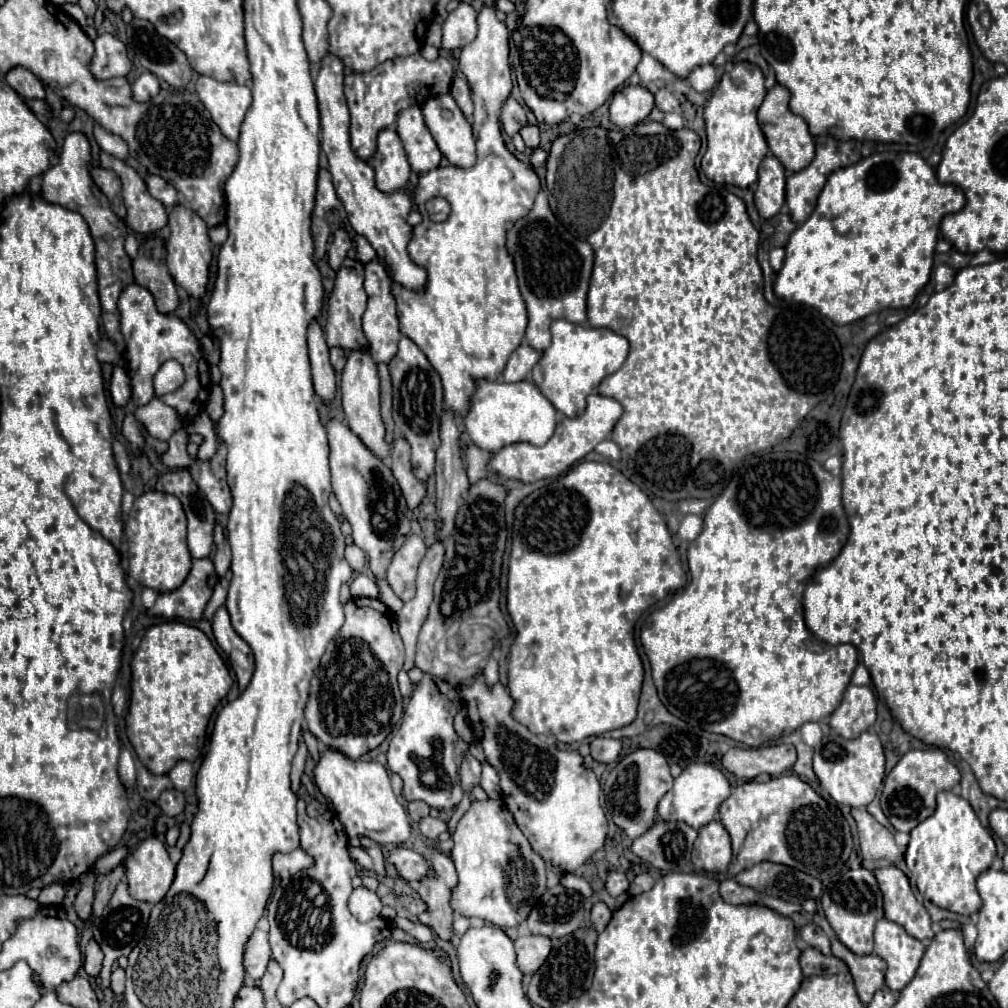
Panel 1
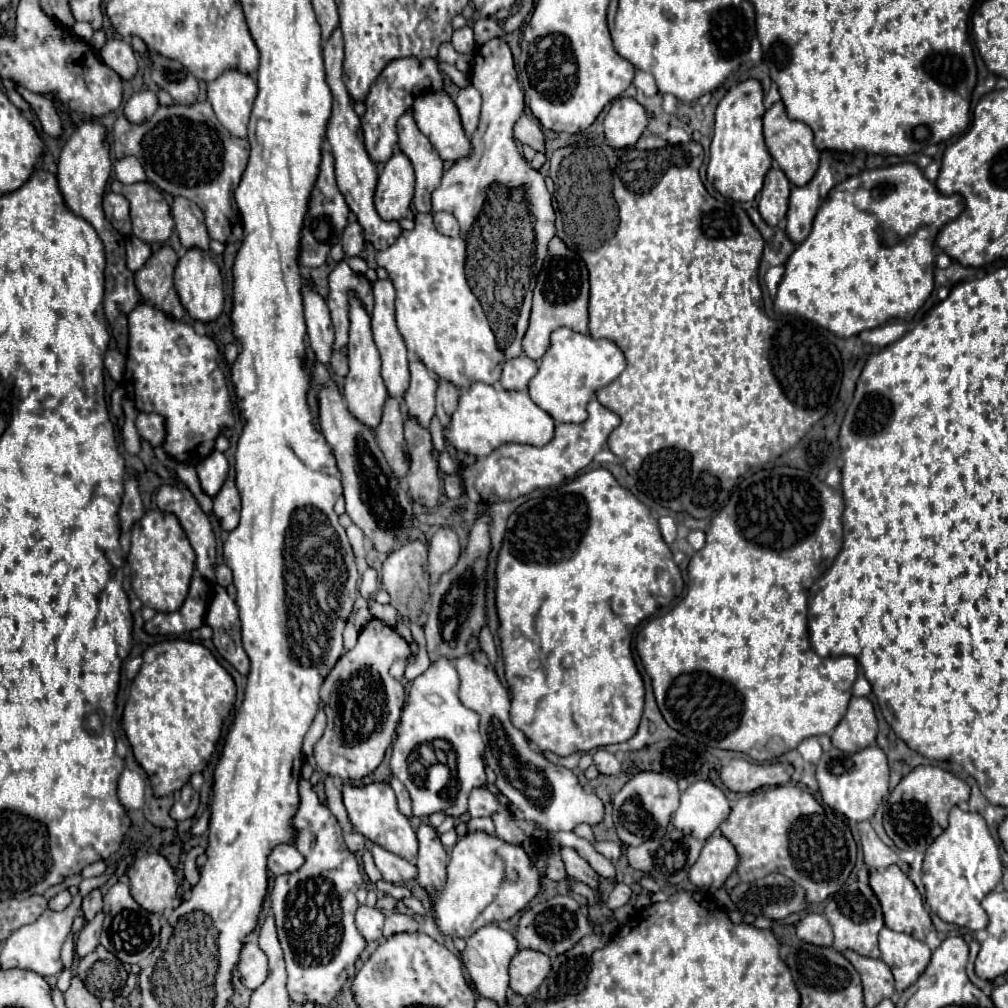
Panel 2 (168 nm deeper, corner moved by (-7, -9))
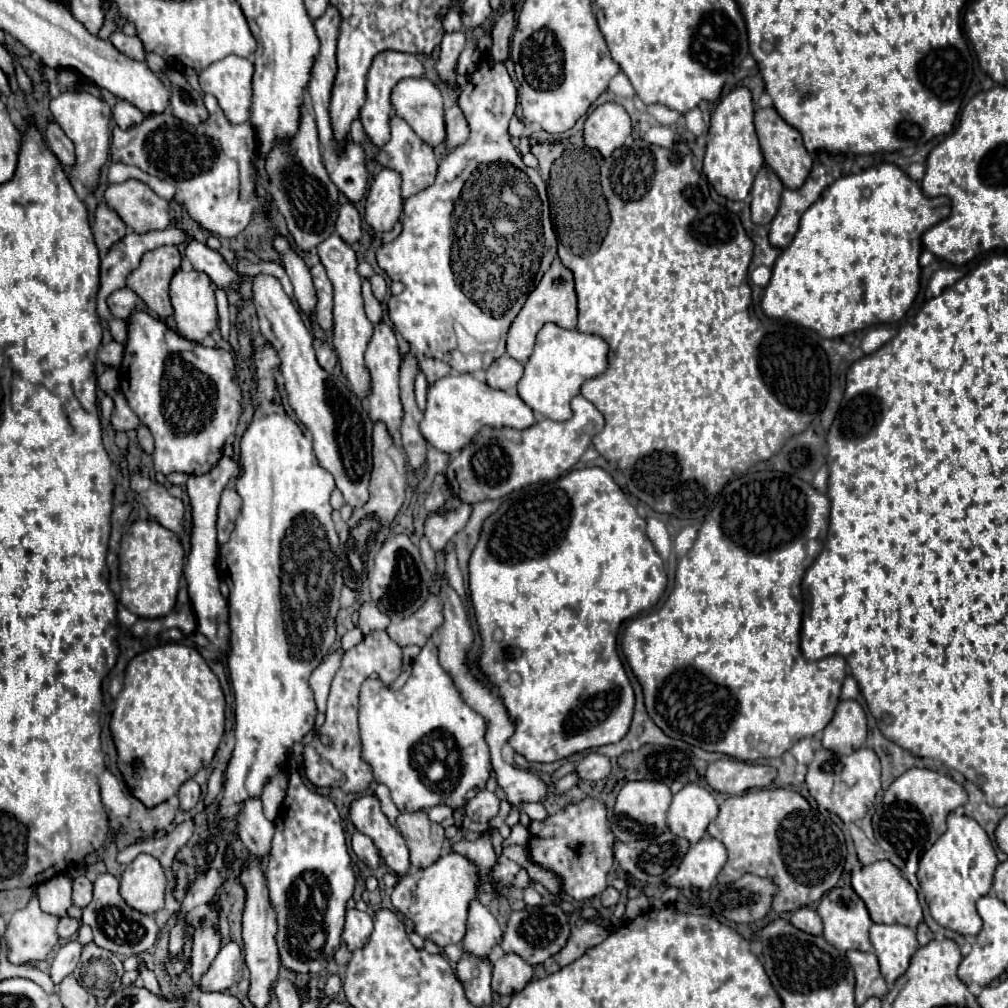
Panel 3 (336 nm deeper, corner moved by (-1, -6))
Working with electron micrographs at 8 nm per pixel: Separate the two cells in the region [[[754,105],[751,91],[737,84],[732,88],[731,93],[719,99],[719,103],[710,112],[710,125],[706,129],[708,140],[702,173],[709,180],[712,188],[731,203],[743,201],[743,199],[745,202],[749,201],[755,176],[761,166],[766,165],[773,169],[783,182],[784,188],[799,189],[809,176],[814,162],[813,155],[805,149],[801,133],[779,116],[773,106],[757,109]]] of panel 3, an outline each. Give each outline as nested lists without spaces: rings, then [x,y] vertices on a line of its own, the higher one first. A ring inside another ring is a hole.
[[[735,85],[731,93],[719,99],[710,112],[710,125],[706,129],[707,148],[704,153],[703,174],[712,188],[726,197],[729,202],[749,201],[753,182],[761,166],[764,166],[760,143],[754,127],[754,106],[751,91],[742,85]]]
[[[773,106],[756,108],[754,127],[764,157],[764,164],[775,171],[783,182],[784,188],[799,189],[809,176],[814,162],[813,155],[805,149],[801,133],[779,116]]]

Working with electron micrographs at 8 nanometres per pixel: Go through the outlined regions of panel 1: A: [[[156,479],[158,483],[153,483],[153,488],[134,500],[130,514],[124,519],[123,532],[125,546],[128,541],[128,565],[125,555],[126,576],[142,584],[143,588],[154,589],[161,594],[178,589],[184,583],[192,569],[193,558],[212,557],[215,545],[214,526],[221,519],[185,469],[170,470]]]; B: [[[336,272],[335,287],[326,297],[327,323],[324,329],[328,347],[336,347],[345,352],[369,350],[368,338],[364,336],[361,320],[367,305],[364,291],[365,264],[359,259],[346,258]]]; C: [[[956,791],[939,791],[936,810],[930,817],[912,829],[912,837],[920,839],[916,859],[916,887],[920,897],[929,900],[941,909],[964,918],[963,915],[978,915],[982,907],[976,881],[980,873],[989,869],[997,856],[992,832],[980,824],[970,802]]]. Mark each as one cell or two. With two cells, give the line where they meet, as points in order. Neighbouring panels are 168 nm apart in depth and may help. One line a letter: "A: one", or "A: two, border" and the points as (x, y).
A: two, border (153, 488), (173, 494), (181, 503), (186, 517), (186, 546), (193, 557)
B: one
C: one

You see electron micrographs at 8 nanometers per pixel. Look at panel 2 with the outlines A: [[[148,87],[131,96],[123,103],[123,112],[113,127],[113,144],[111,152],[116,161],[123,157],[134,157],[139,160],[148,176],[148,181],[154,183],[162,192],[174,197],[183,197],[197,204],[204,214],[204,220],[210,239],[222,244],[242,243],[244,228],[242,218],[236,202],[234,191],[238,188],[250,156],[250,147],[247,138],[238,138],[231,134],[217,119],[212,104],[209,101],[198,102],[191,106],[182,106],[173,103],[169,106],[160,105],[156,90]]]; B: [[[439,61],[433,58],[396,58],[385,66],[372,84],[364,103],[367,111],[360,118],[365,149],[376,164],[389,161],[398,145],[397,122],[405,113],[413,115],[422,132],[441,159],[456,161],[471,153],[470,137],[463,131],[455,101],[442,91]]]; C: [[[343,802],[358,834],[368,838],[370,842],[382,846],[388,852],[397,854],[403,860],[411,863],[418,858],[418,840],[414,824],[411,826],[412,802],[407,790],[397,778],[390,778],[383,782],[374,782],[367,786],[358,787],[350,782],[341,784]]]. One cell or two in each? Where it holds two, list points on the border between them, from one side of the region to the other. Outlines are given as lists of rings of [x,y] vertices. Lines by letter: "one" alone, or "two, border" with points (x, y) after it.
A: two, border (160, 105), (153, 115), (142, 123), (132, 123), (124, 114)
B: two, border (441, 91), (420, 93), (412, 101), (409, 112)
C: two, border (387, 781), (394, 793), (397, 808), (411, 820)

